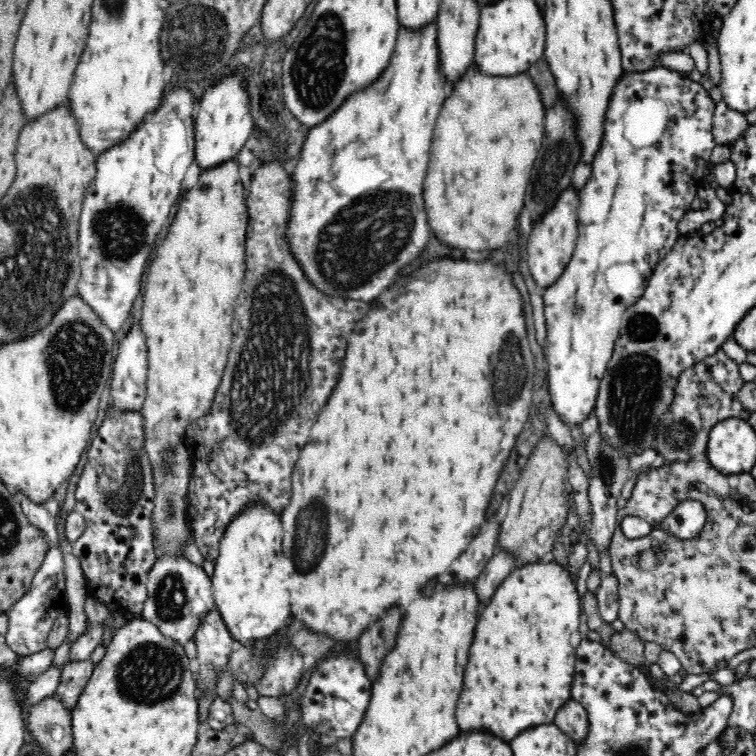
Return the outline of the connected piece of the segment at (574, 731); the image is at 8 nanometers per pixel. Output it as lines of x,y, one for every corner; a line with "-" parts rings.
572,698
559,706
553,724
572,741
582,742
584,735
588,734
588,714
582,703

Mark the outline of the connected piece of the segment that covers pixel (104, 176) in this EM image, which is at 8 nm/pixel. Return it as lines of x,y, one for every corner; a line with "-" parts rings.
170,86
162,93
159,105
146,113
127,134
125,139
101,150
96,159
96,176
90,182
80,216
78,252
82,258
81,275
77,284
79,295
100,315
112,331
117,330
128,318
132,302
138,298
146,262
151,259
154,240
162,230
162,220
170,214
174,200
179,198
180,183
195,159
196,95
186,86

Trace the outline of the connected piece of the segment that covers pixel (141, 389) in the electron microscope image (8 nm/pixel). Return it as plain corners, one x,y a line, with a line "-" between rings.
134,320
119,341
110,394
118,409
140,409
146,398
148,347
140,320

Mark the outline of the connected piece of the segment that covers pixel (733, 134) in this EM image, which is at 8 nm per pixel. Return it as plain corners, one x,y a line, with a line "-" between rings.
724,100
716,104
713,116
712,132
718,145
730,145
733,140
748,128
746,117
728,107

